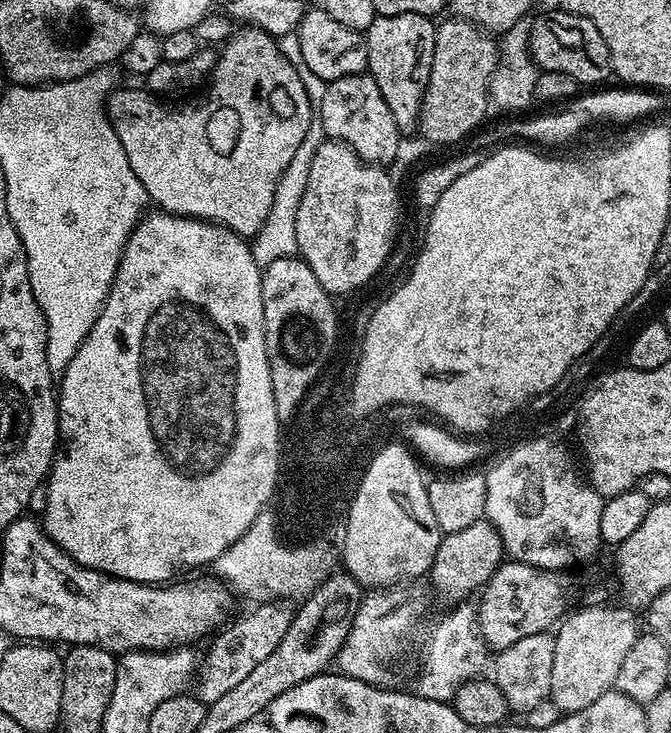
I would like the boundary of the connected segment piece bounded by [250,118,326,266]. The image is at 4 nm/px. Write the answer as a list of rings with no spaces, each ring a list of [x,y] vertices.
[[[314,118],[310,122],[310,130],[306,130],[306,138],[302,138],[302,143],[298,145],[298,151],[294,153],[294,158],[290,158],[290,166],[286,166],[286,170],[282,172],[282,178],[278,180],[278,186],[274,192],[274,206],[270,206],[270,214],[266,218],[262,230],[256,233],[251,241],[252,257],[256,264],[263,266],[278,262],[280,258],[297,255],[298,205],[302,203],[302,196],[306,194],[306,178],[310,178],[310,162],[314,162],[314,154],[325,139],[324,121]]]

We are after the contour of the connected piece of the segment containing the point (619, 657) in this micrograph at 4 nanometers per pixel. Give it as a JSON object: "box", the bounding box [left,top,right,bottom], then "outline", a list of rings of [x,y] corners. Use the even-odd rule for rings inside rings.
{"box":[550,606,638,714],"outline":[[[580,606],[571,614],[565,615],[555,629],[554,635],[554,675],[550,678],[550,699],[560,707],[561,713],[571,714],[590,706],[590,702],[598,702],[602,694],[613,691],[616,687],[618,670],[622,670],[622,662],[626,662],[626,654],[634,646],[638,635],[636,629],[637,613],[627,606]]]}

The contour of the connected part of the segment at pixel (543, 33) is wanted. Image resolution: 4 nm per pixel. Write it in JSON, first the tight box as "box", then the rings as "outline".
{"box":[530,10,613,86],"outline":[[[556,10],[553,16],[544,16],[541,20],[533,19],[530,50],[541,72],[570,74],[570,78],[580,86],[600,86],[605,83],[603,80],[607,76],[613,75],[610,50],[602,34],[598,34],[598,26],[594,26],[594,22],[586,18],[575,16],[573,12]]]}

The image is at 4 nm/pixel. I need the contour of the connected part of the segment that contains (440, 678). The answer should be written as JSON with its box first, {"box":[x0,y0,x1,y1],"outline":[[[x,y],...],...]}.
{"box":[415,602,490,702],"outline":[[[460,602],[453,612],[445,614],[441,620],[432,624],[428,633],[428,645],[424,648],[424,657],[420,660],[420,673],[416,676],[415,695],[424,696],[428,700],[451,702],[456,691],[471,680],[485,675],[484,667],[489,667],[490,649],[480,634],[478,608],[472,602]]]}

